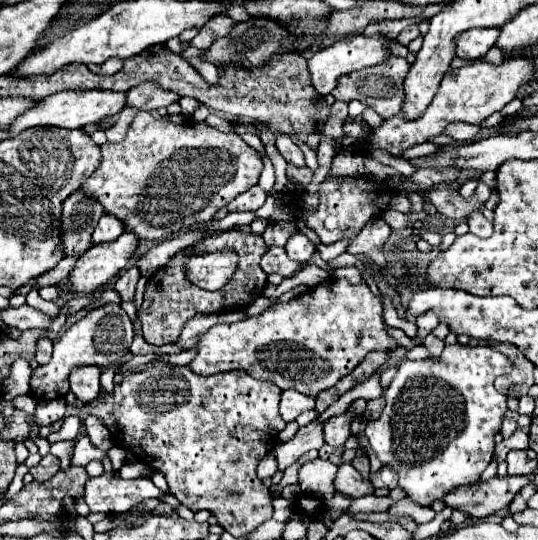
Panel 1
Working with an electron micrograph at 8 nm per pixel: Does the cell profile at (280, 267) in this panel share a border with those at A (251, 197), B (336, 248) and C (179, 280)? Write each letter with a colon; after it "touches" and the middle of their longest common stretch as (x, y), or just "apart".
A: apart
B: apart
C: touches (260, 261)

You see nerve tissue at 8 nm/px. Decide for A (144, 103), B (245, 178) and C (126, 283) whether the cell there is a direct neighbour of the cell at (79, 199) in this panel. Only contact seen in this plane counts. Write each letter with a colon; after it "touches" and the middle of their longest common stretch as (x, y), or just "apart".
A: apart
B: touches (92, 197)
C: apart

